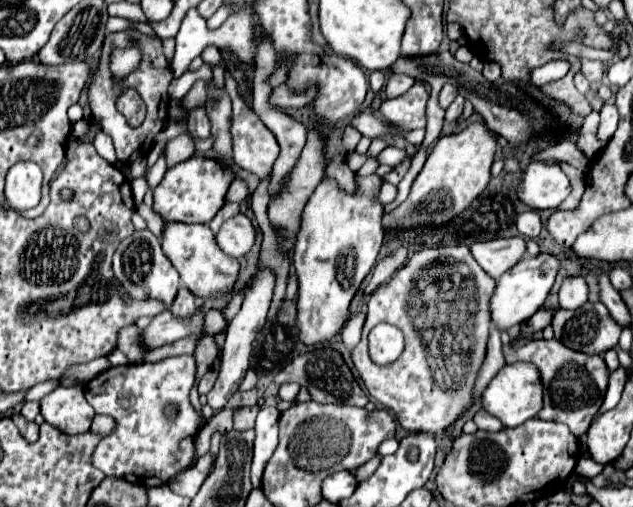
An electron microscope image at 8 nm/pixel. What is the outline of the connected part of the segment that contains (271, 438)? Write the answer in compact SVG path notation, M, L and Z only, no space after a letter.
M263 406L257 414L255 424L255 456L251 466L251 482L253 488L261 486L261 476L267 460L271 458L273 450L277 448L277 420L281 412L275 406Z

